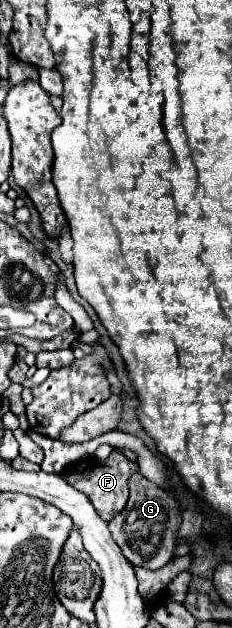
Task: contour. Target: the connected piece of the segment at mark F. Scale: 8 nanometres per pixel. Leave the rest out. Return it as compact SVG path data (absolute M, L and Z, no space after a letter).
M112 450L112 454L106 460L96 460L94 456L84 458L76 464L72 464L70 468L66 468L60 476L74 488L78 488L82 494L86 494L90 498L90 502L94 504L98 516L106 522L110 522L118 512L124 510L126 500L128 500L128 478L132 472L136 472L136 464L130 462L124 454L120 454L118 450Z

